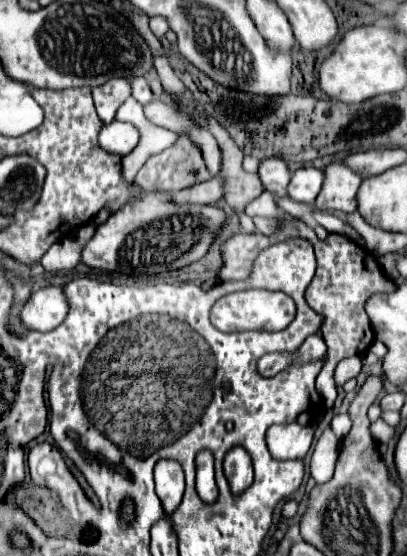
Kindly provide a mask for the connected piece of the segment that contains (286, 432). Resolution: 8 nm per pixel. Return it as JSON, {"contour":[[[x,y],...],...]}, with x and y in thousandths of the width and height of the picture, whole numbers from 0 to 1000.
{"contour":[[[730,759],[668,766],[654,777],[654,795],[671,824],[703,827],[747,824],[767,799],[774,768],[742,766]]]}

